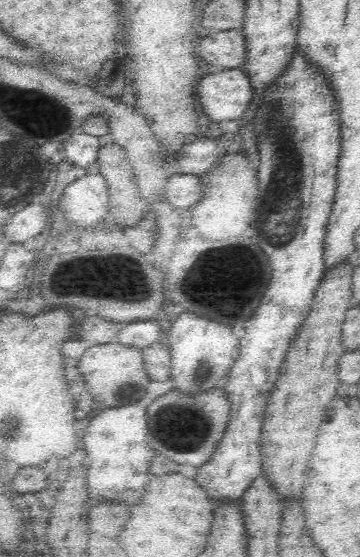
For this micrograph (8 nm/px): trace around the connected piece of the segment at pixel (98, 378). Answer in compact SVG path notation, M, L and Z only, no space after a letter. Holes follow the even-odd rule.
M106 344L106 346L92 346L88 348L78 362L78 370L84 378L86 390L90 392L92 400L102 408L122 406L136 398L148 398L156 390L149 376L142 368L140 350L124 348L120 344ZM130 396L130 398L126 398Z

